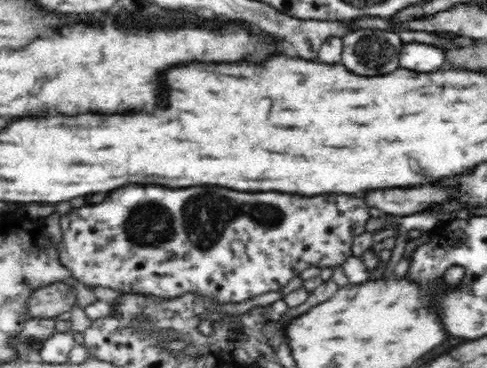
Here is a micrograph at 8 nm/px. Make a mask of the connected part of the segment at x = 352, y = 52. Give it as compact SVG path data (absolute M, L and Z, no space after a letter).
M362 28L346 34L342 64L360 76L382 76L400 68L398 54L402 42L398 34Z

